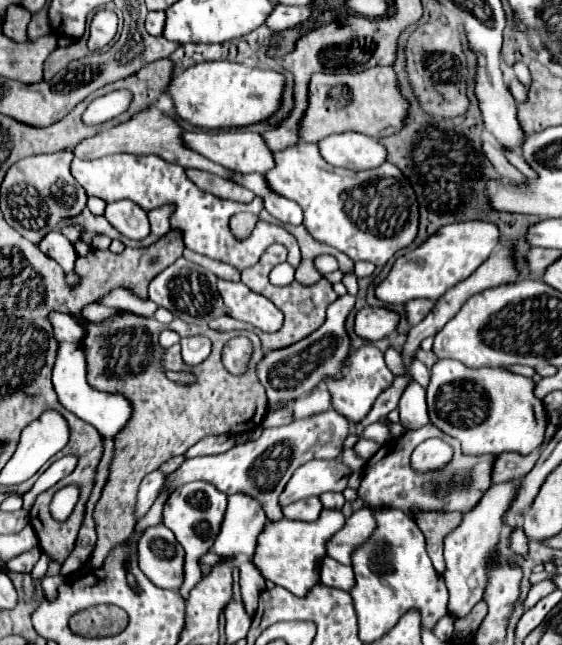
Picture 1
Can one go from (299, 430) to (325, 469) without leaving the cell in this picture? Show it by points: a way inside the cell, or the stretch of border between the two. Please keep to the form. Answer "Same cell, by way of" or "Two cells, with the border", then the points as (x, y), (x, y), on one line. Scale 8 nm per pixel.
Two cells, with the border (282, 507), (279, 504), (279, 498), (282, 496), (283, 490), (297, 468), (314, 459), (340, 459)

